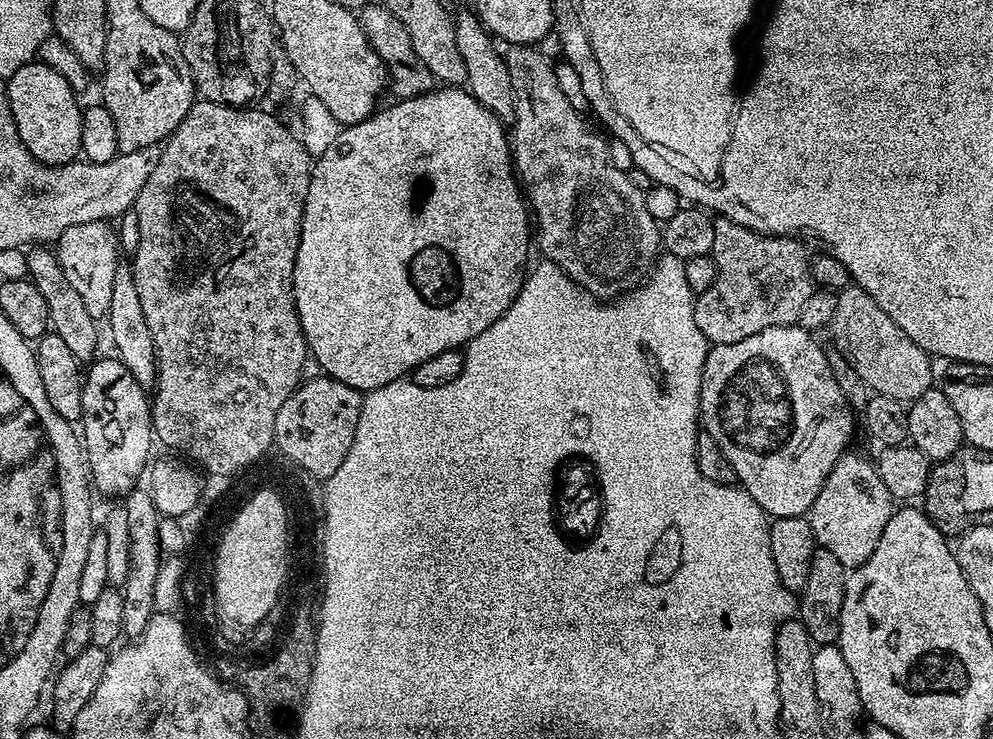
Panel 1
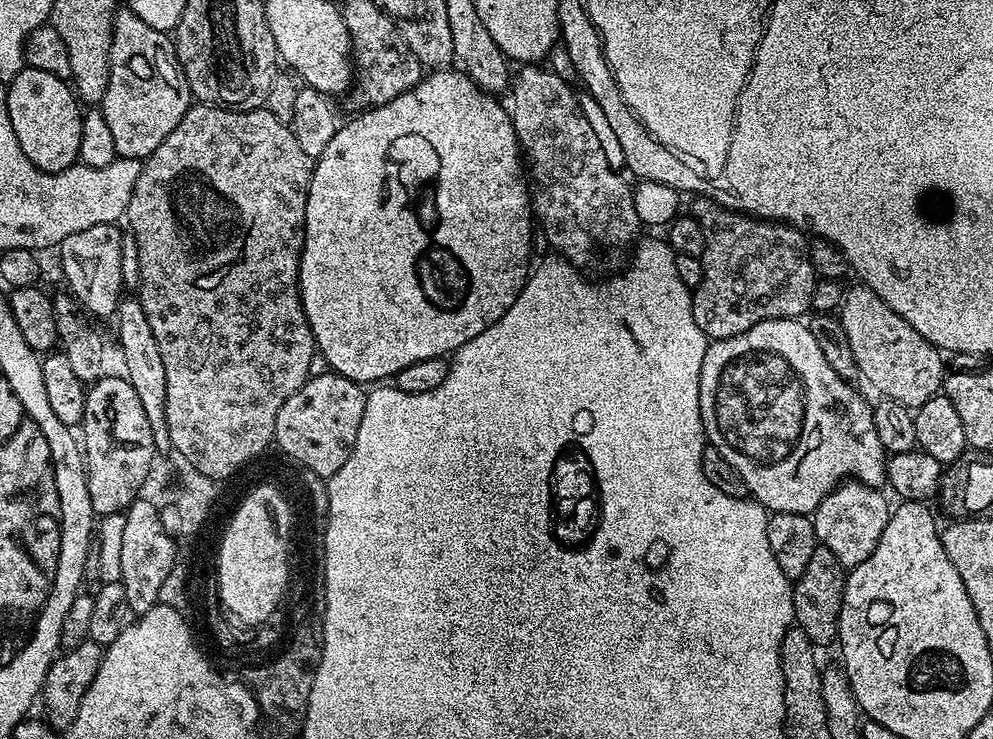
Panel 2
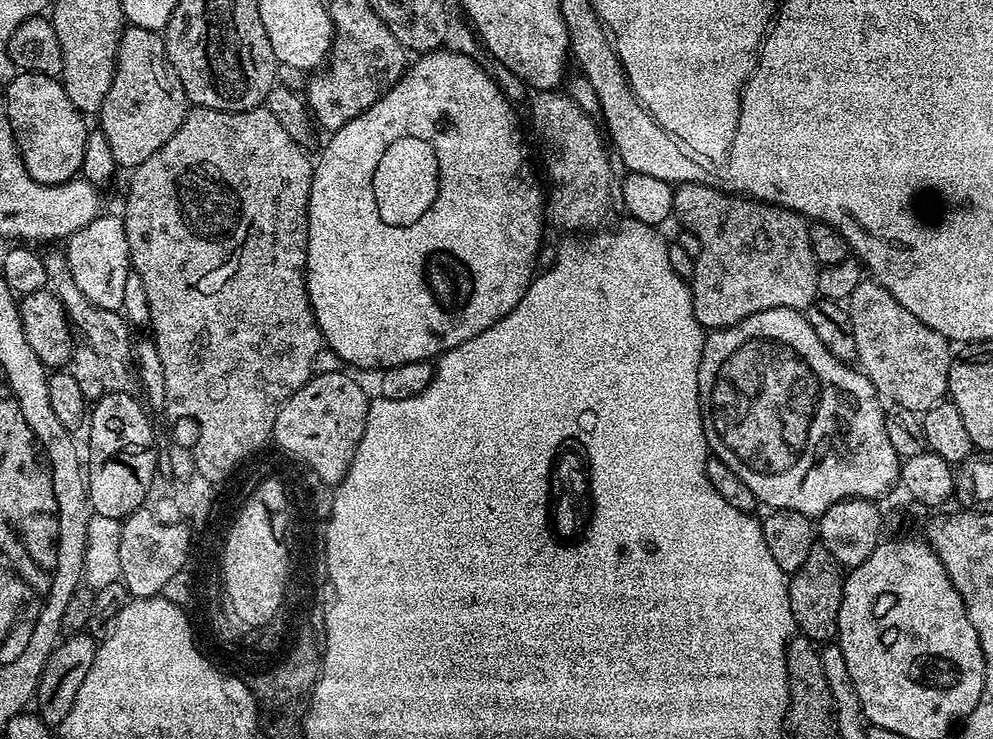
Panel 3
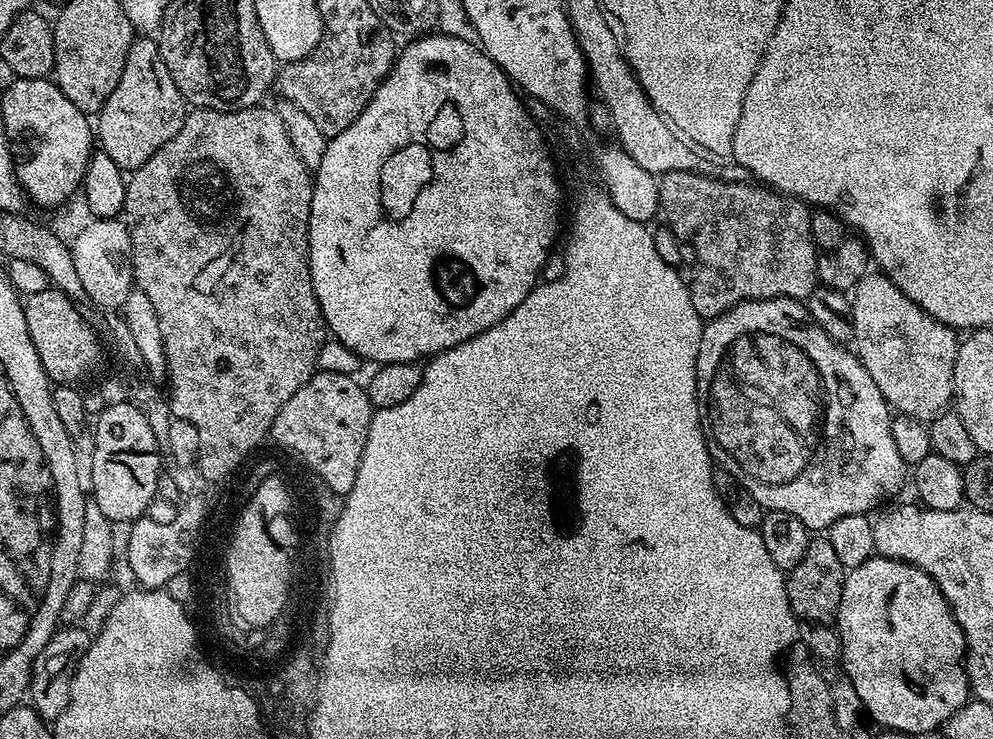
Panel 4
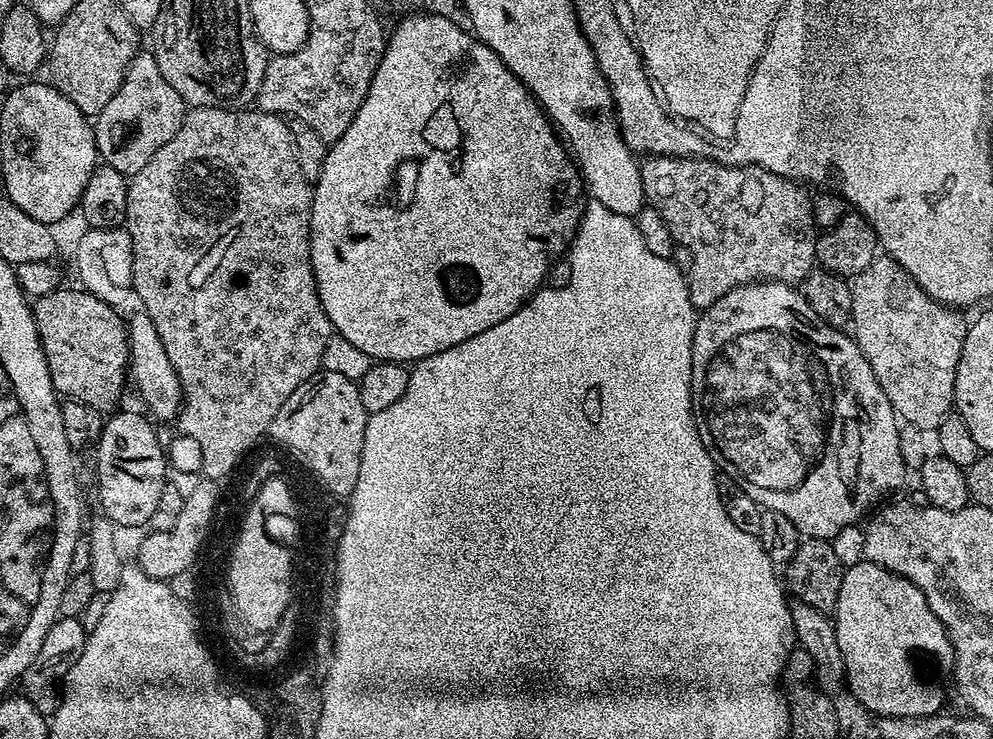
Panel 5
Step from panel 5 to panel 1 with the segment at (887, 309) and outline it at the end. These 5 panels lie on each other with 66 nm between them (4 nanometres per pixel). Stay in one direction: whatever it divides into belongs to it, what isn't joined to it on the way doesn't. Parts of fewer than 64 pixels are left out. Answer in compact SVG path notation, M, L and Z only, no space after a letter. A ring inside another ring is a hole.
M853 286L838 293L838 310L834 310L831 332L836 339L833 340L835 347L846 357L848 364L858 370L862 382L866 382L873 393L911 402L933 387L933 361L928 353L906 338L902 326L898 326L898 322L894 322L894 318L866 294L866 290Z

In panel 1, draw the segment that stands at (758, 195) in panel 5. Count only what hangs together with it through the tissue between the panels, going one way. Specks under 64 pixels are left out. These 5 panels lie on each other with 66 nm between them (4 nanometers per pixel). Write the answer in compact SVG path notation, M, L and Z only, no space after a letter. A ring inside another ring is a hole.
M727 218L714 219L714 246L710 253L716 267L714 286L699 293L694 306L694 322L698 322L698 330L702 330L709 345L742 342L742 338L750 338L750 334L799 321L806 301L814 291L810 252L803 247L807 248L792 235L773 236L755 232Z

